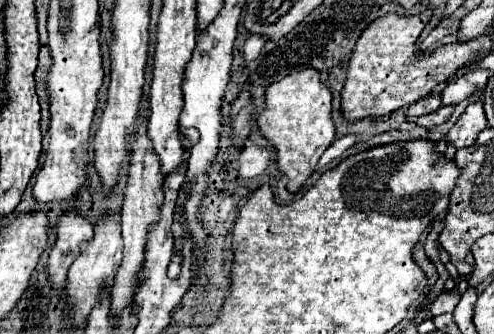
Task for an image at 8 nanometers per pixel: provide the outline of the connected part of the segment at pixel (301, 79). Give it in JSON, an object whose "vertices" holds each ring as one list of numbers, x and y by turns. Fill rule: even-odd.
{"vertices":[[309,67,293,71,265,91,265,109,259,115,259,129,277,149,277,167,289,177,287,189,297,193,311,177,319,157,335,141,335,123,331,119,331,89,319,79,319,71]]}

